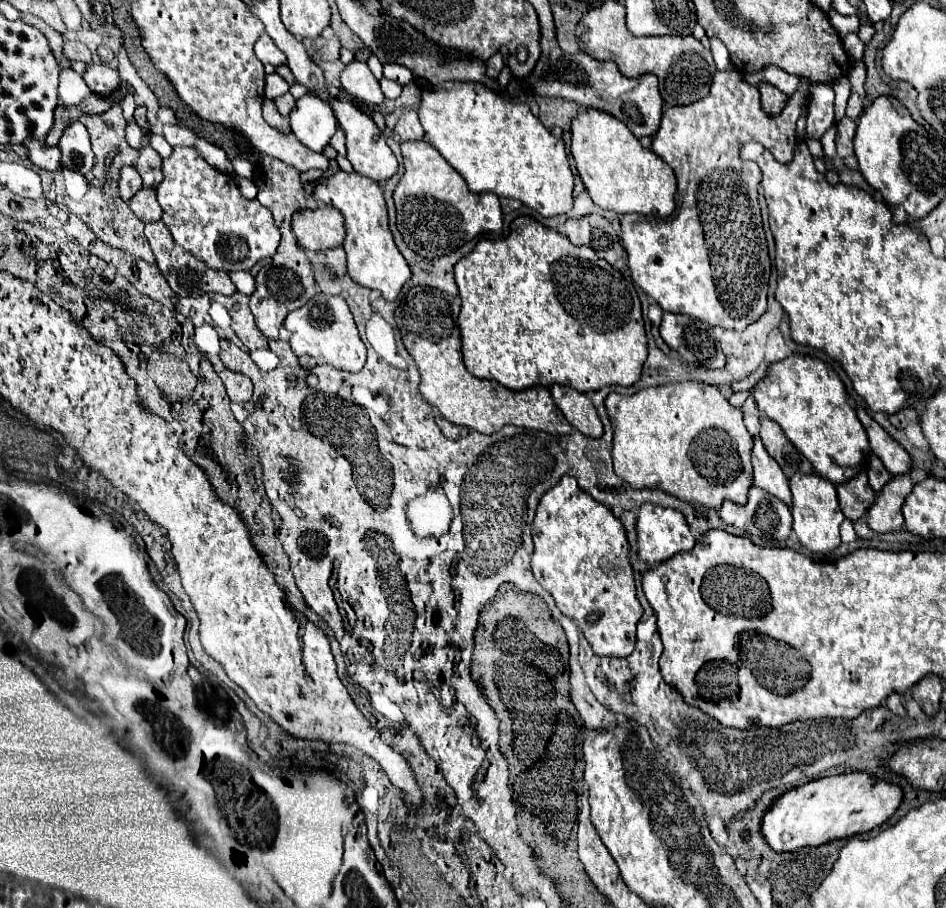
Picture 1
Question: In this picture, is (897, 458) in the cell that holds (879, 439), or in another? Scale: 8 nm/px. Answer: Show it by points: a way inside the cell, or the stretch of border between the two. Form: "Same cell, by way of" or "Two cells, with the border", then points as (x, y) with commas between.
Same cell, by way of (892, 465)

